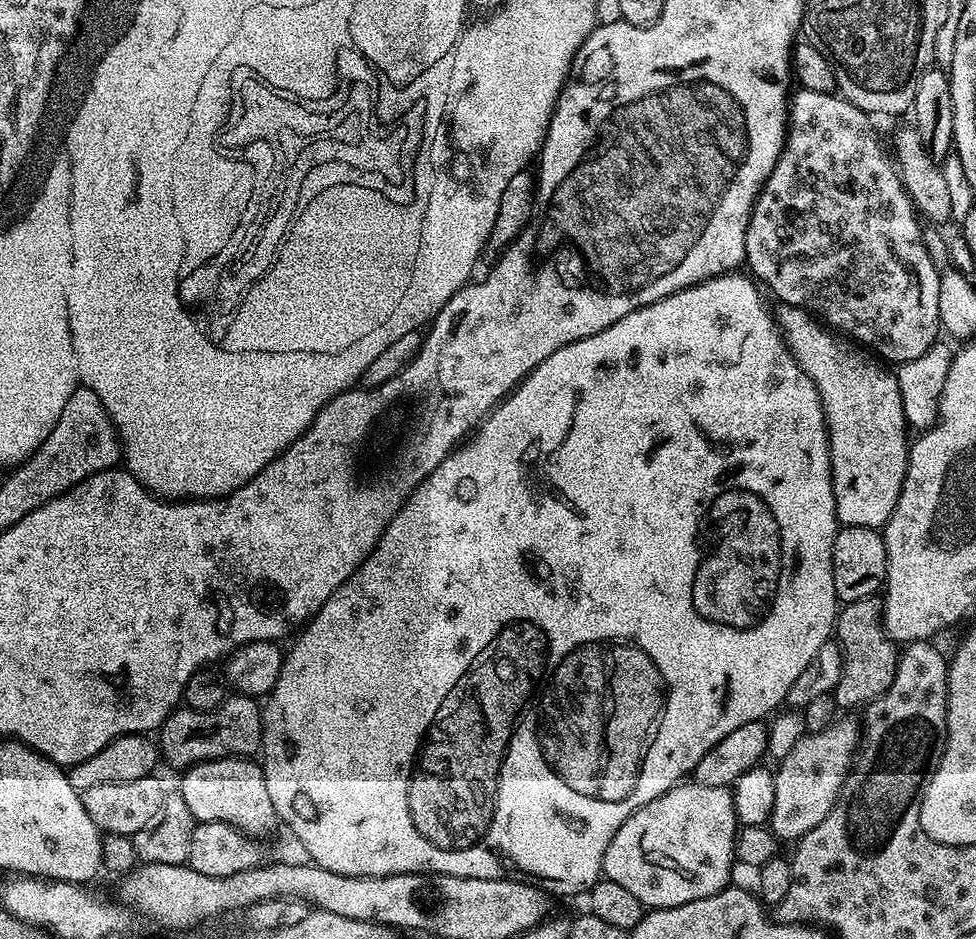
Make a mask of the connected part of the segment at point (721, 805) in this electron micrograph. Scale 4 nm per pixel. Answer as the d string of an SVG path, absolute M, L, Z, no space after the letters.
M681 782L622 822L606 846L603 875L630 890L648 910L710 898L729 887L732 864L737 863L737 835L731 787Z

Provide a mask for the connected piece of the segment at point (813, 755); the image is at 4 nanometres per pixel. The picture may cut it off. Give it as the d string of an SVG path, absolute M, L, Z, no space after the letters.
M837 718L821 732L806 731L798 738L790 754L779 761L774 775L774 810L770 827L777 841L795 842L801 840L826 814L838 798L844 779L852 771L860 747L861 725L852 720Z

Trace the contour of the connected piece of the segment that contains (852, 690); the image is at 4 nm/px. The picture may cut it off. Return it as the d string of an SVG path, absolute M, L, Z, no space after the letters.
M879 595L858 598L839 609L834 640L840 646L844 665L842 678L838 678L838 686L834 693L837 709L856 707L859 709L861 706L867 706L887 690L890 682L894 682L898 644L884 632L883 611L884 602Z

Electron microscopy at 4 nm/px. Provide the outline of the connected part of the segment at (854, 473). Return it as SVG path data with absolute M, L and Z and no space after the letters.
M791 306L779 310L784 341L820 392L828 423L836 519L844 526L883 529L902 490L910 447L895 375L887 372L883 363L875 364L851 339L829 330L812 313Z

